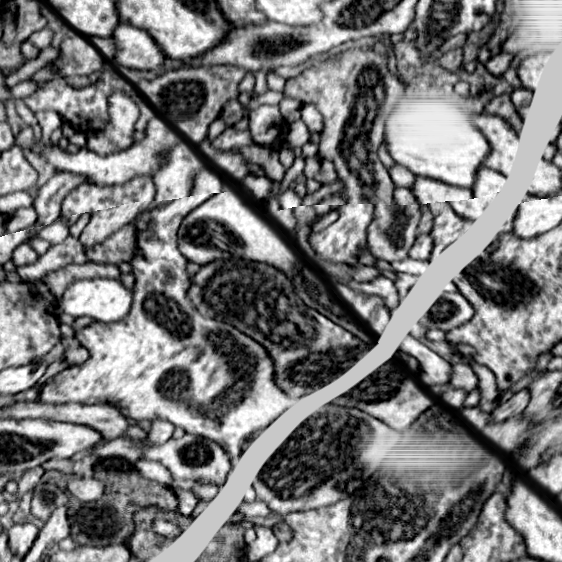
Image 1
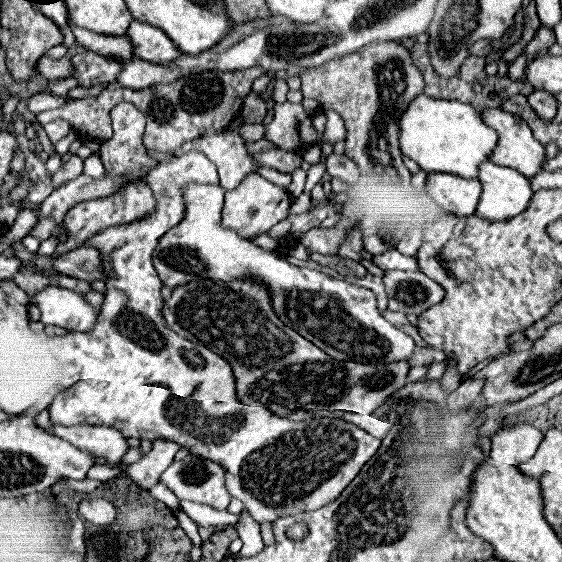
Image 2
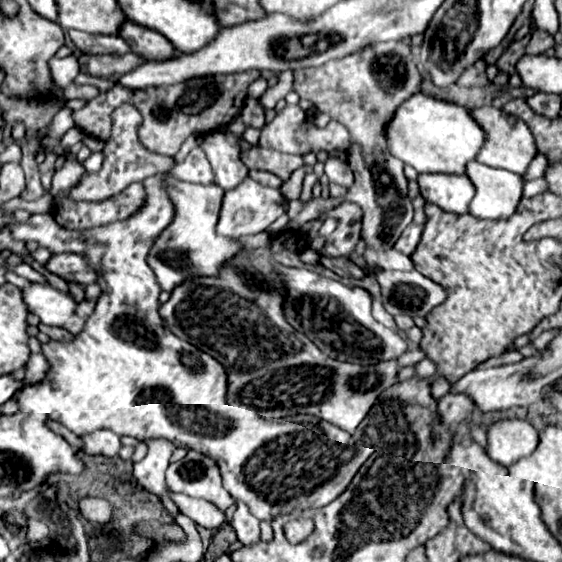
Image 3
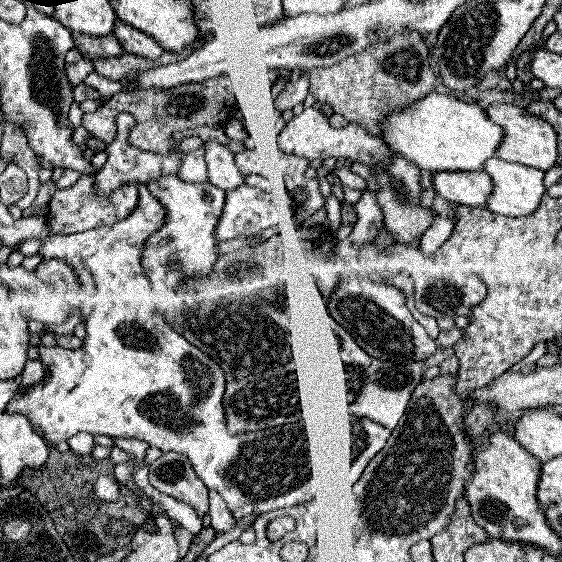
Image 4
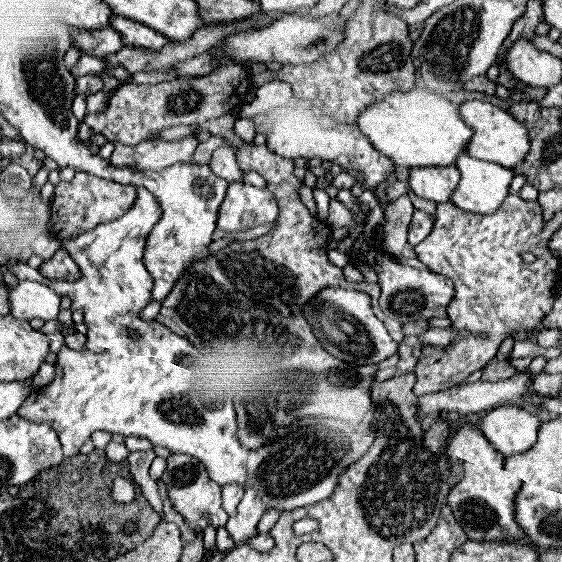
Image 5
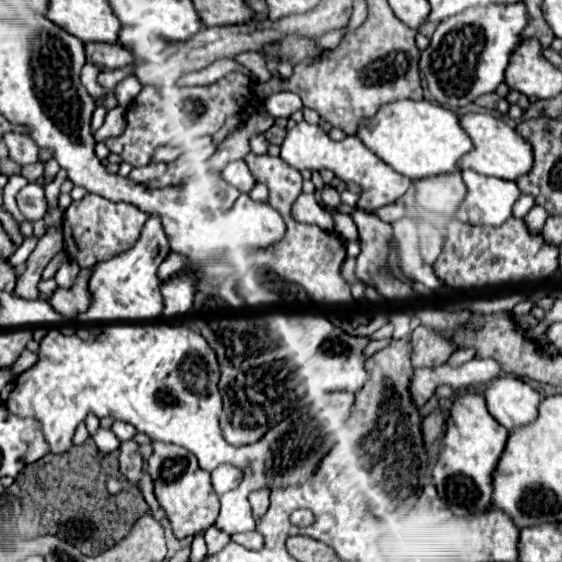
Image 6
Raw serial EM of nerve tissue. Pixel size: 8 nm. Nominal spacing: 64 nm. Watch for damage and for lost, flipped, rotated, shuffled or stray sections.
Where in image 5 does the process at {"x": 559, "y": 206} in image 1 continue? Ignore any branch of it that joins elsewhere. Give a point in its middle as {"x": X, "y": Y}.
{"x": 484, "y": 186}

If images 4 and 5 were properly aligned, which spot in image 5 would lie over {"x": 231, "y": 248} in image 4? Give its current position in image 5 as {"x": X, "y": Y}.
{"x": 232, "y": 243}

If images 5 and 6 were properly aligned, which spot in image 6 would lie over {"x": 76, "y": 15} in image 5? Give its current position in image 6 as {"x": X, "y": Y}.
{"x": 91, "y": 32}

